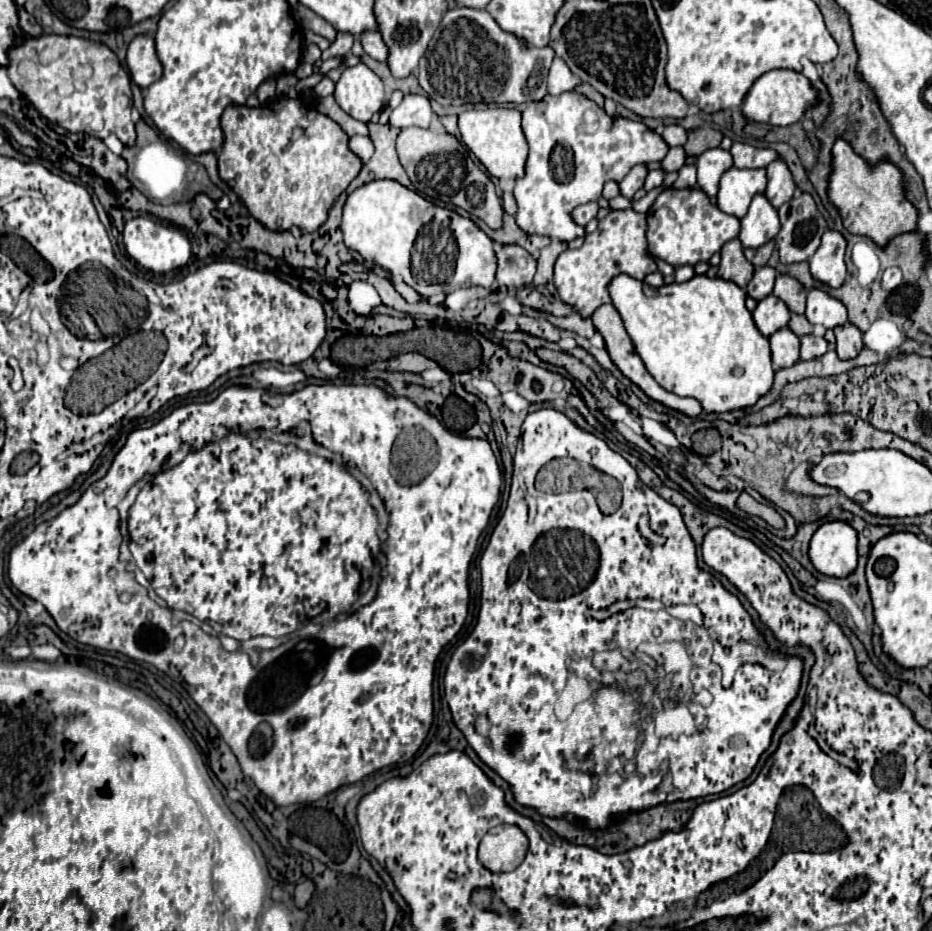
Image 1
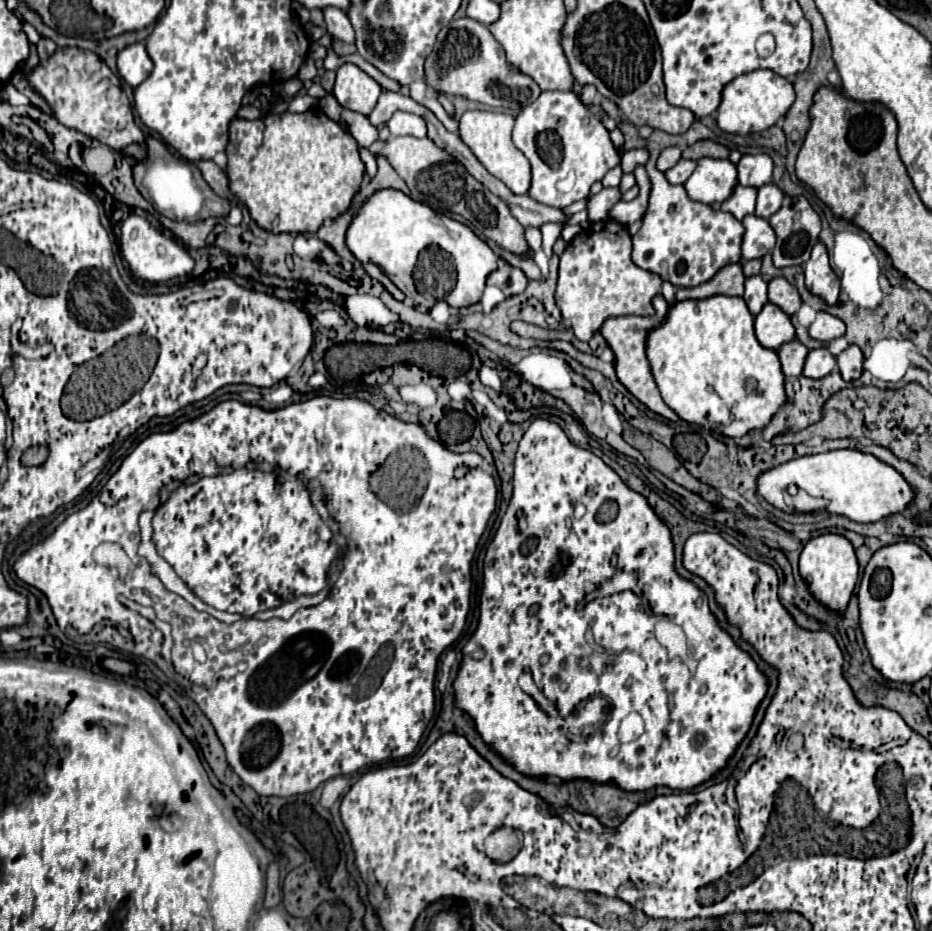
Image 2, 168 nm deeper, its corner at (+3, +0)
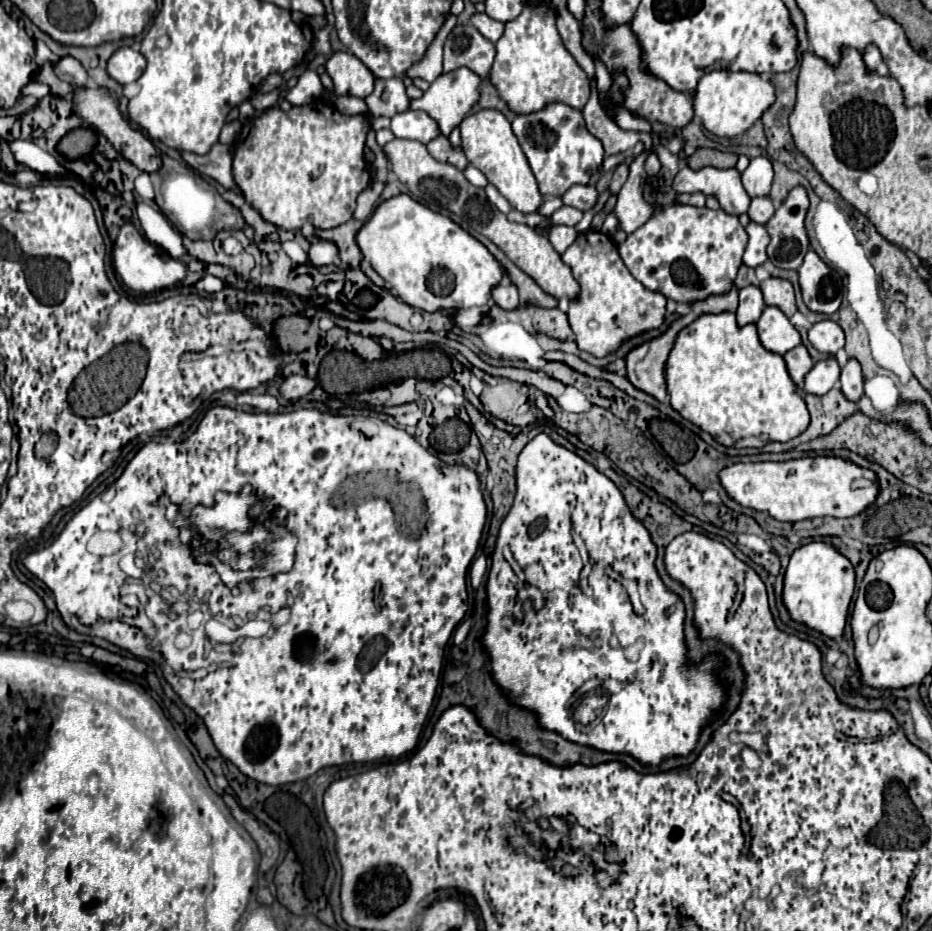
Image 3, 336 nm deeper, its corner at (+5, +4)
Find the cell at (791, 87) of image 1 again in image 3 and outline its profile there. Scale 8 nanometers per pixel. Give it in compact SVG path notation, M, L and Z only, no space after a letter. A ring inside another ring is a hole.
M714 70L700 78L692 102L694 112L702 118L702 124L708 132L716 136L738 136L744 134L756 120L760 120L766 110L772 108L776 102L776 90L770 78L756 72Z

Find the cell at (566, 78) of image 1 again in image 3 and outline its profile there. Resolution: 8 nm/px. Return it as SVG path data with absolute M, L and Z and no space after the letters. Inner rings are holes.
M546 2L524 6L518 18L506 22L502 38L496 42L496 60L490 82L516 114L542 110L548 102L564 102L572 108L584 108L590 98L590 82L584 70L562 44L556 28L556 12Z

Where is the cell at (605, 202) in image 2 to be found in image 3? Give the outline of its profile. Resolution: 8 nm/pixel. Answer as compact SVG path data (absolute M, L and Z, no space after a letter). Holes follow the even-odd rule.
M586 184L586 186L572 186L568 190L568 194L562 196L562 200L564 200L564 204L574 206L574 208L586 212L586 210L596 206L598 190L596 190L596 186L590 186L590 184Z

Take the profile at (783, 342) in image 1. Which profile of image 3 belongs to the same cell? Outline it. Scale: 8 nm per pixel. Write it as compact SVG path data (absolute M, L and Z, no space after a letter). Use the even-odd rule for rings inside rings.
M800 344L800 346L796 346L796 348L792 348L792 350L788 350L786 354L784 354L784 362L786 362L786 368L788 368L788 374L790 374L790 378L798 384L804 376L806 376L806 372L812 368L812 358L810 358L810 354L808 354L808 350Z

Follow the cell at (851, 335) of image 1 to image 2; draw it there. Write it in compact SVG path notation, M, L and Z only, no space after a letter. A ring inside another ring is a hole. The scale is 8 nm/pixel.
M848 346L848 350L844 350L836 360L838 360L838 370L840 370L840 376L844 378L844 382L852 384L852 382L860 380L862 370L864 370L862 368L864 356L858 346Z

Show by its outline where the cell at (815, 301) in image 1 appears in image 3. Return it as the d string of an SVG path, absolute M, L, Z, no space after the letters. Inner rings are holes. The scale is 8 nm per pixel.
M820 320L808 330L808 340L822 354L836 354L844 346L844 332L832 320Z

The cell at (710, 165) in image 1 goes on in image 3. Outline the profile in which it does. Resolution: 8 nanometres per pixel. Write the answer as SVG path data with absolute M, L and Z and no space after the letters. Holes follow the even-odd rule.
M682 166L676 174L672 188L678 194L696 194L702 192L704 196L714 196L720 202L720 208L728 214L742 214L750 206L750 196L746 194L740 174L736 168L714 168L704 166L700 170L692 170Z

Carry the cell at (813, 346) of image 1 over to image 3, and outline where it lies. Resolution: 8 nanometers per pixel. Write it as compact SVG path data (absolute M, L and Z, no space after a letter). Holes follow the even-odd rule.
M834 358L820 360L812 366L812 370L804 378L806 392L818 394L818 396L826 394L830 388L834 388L838 384L838 376L840 376L840 366Z

